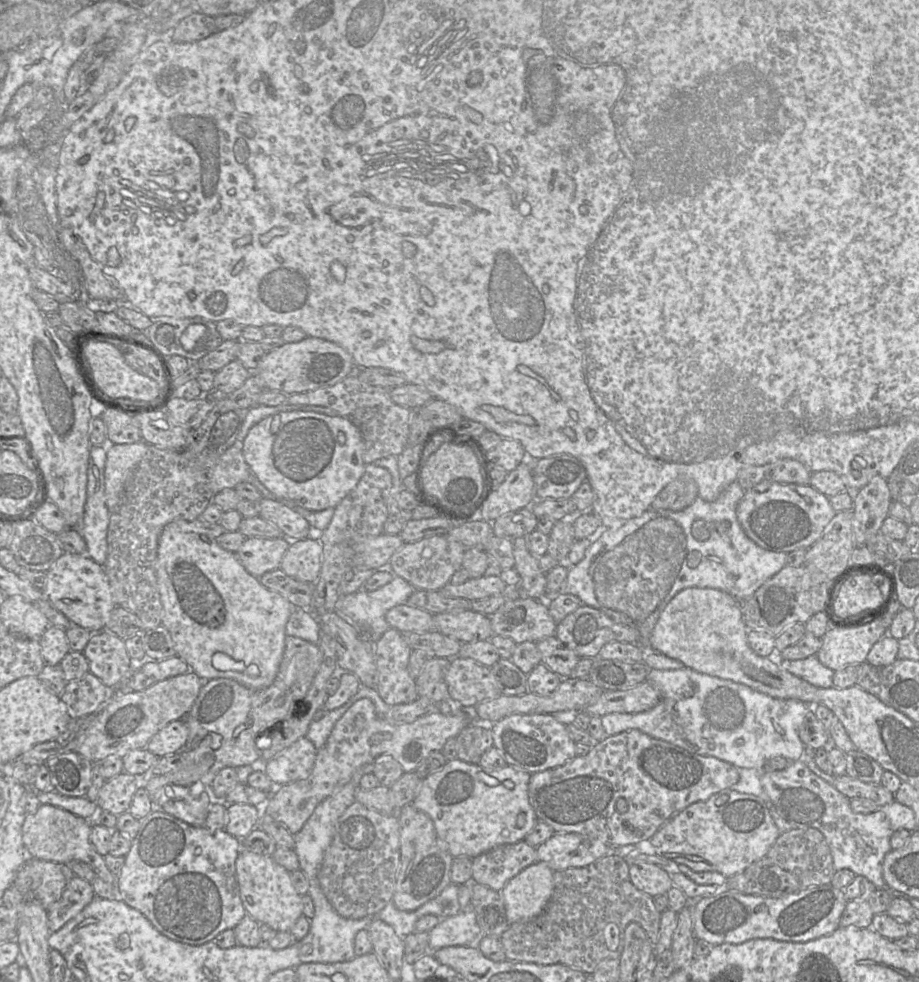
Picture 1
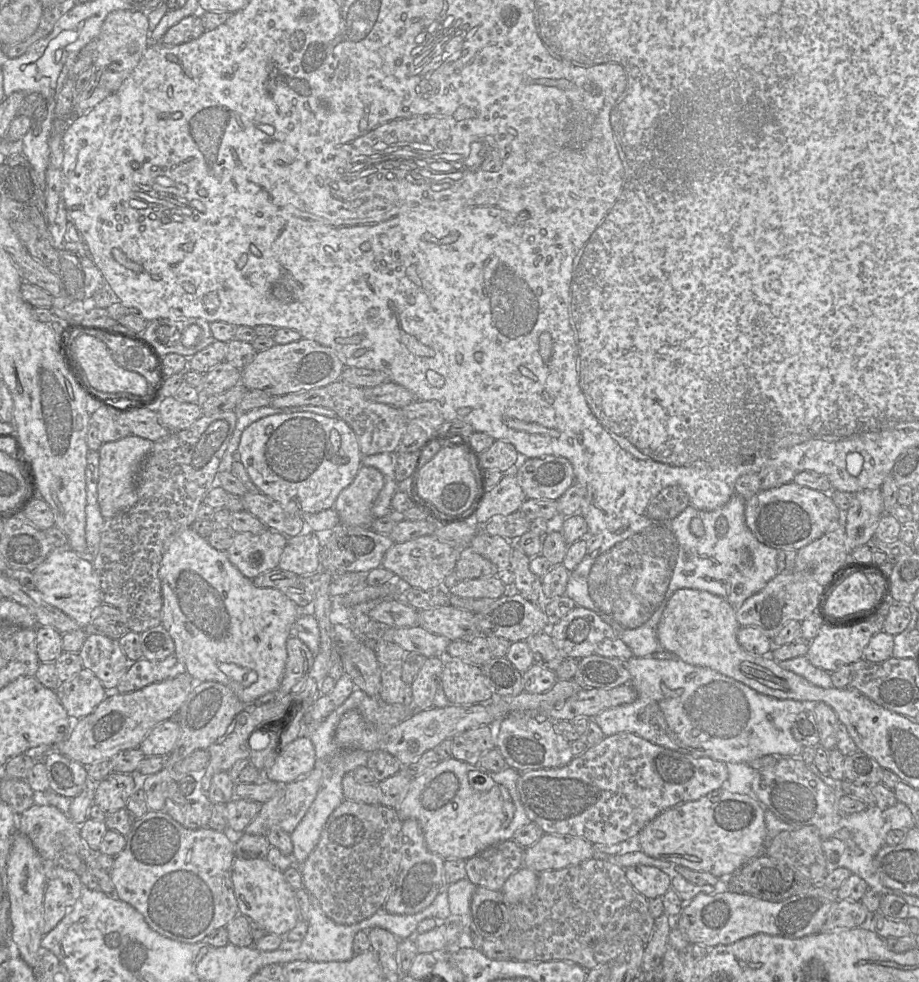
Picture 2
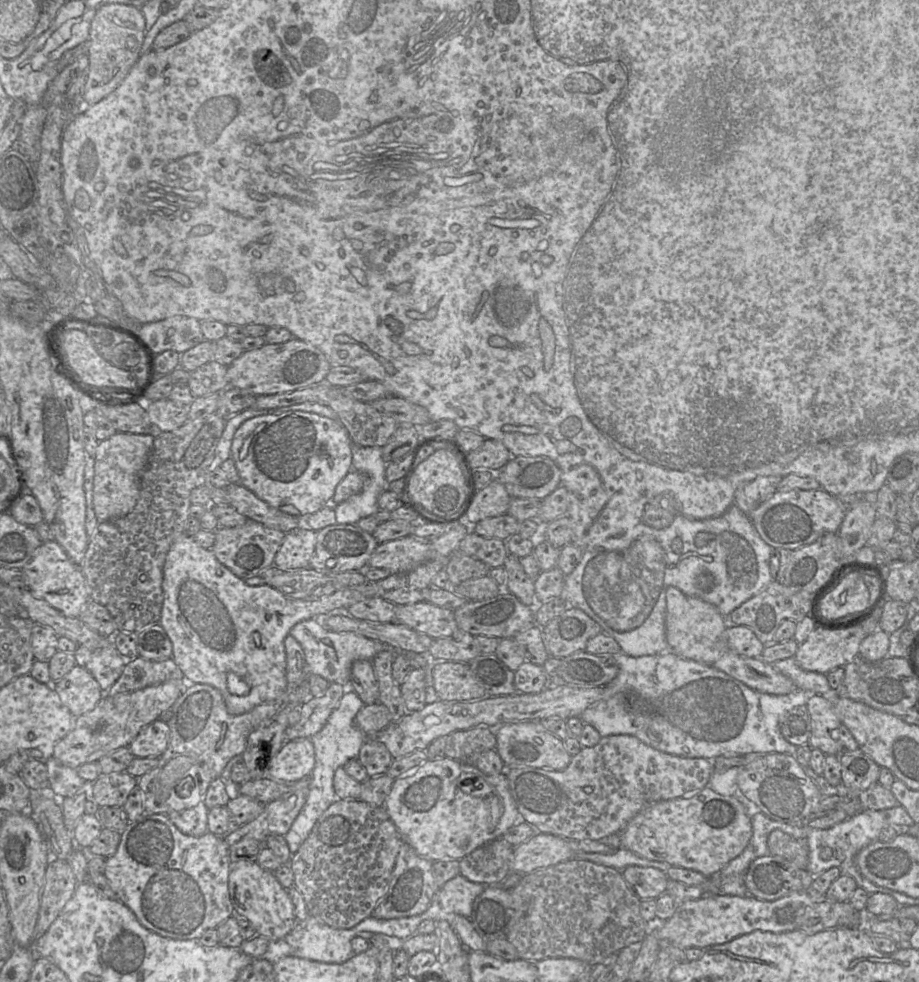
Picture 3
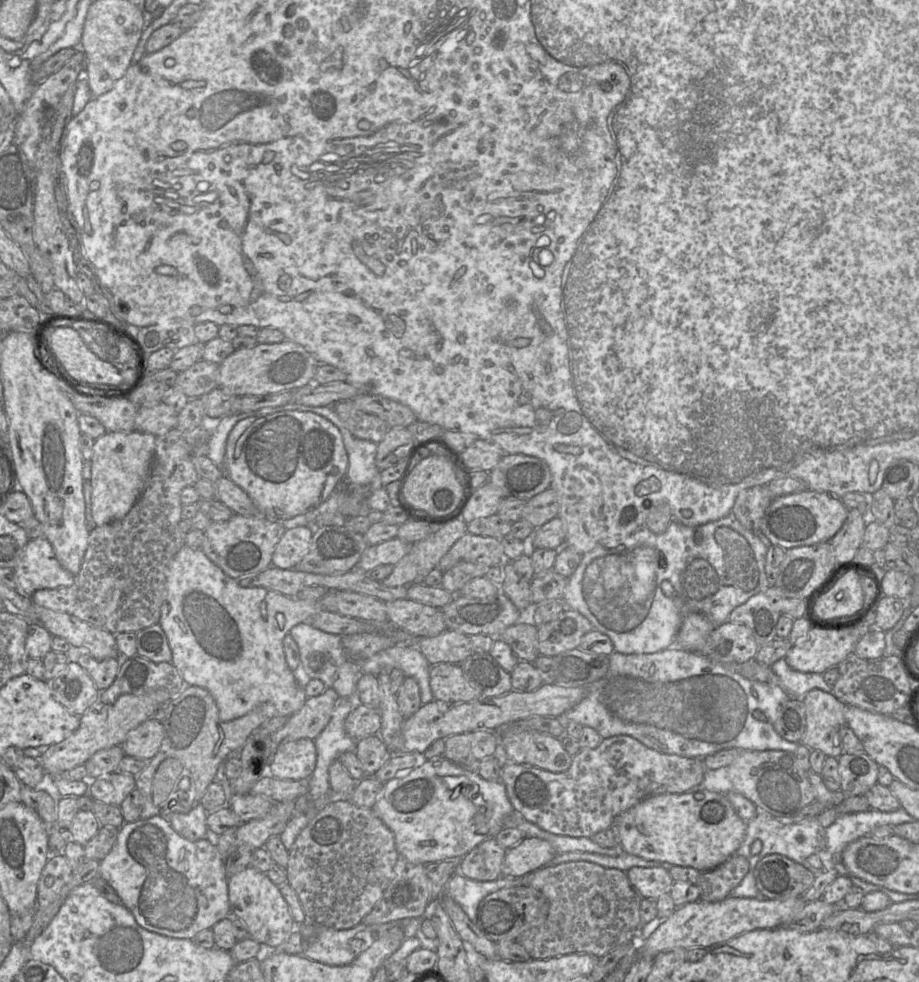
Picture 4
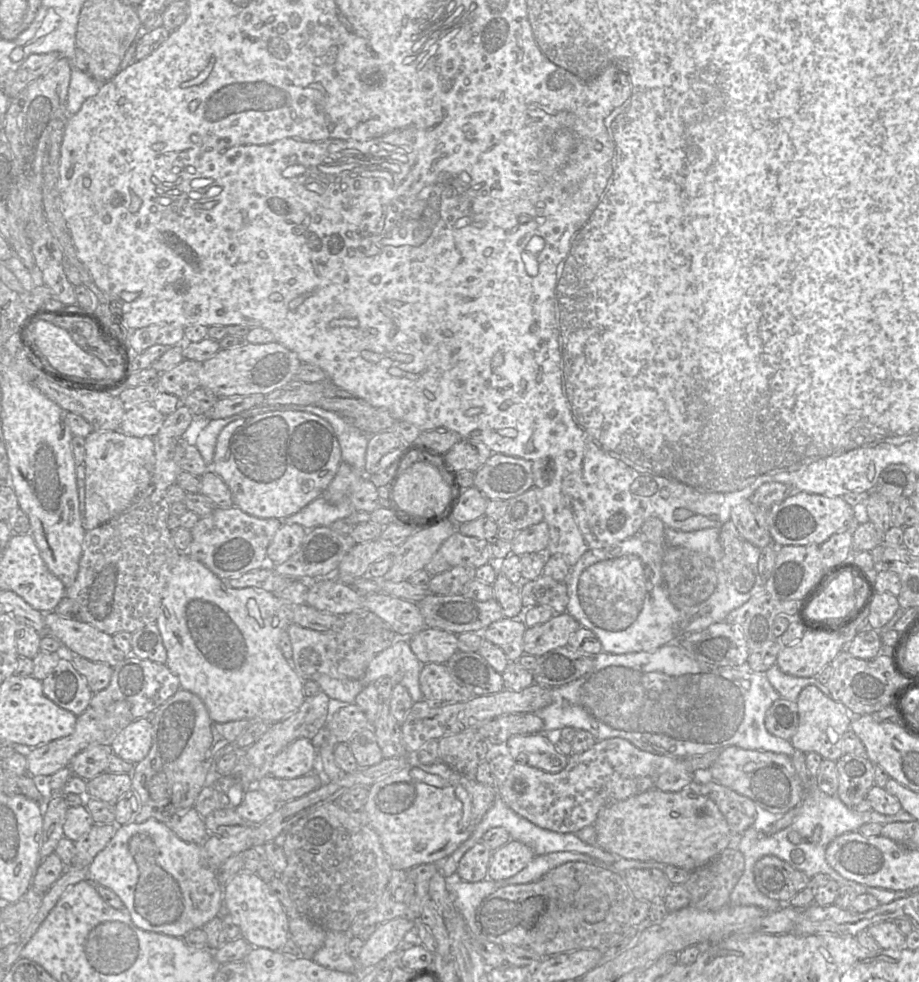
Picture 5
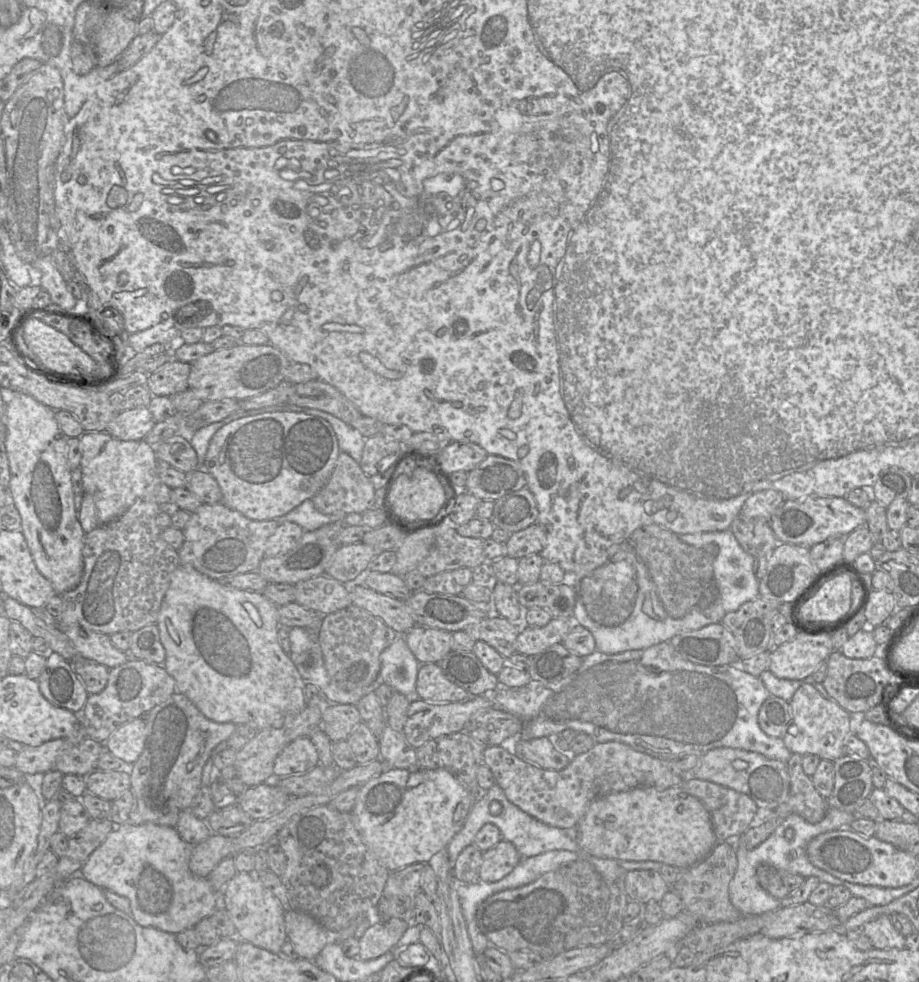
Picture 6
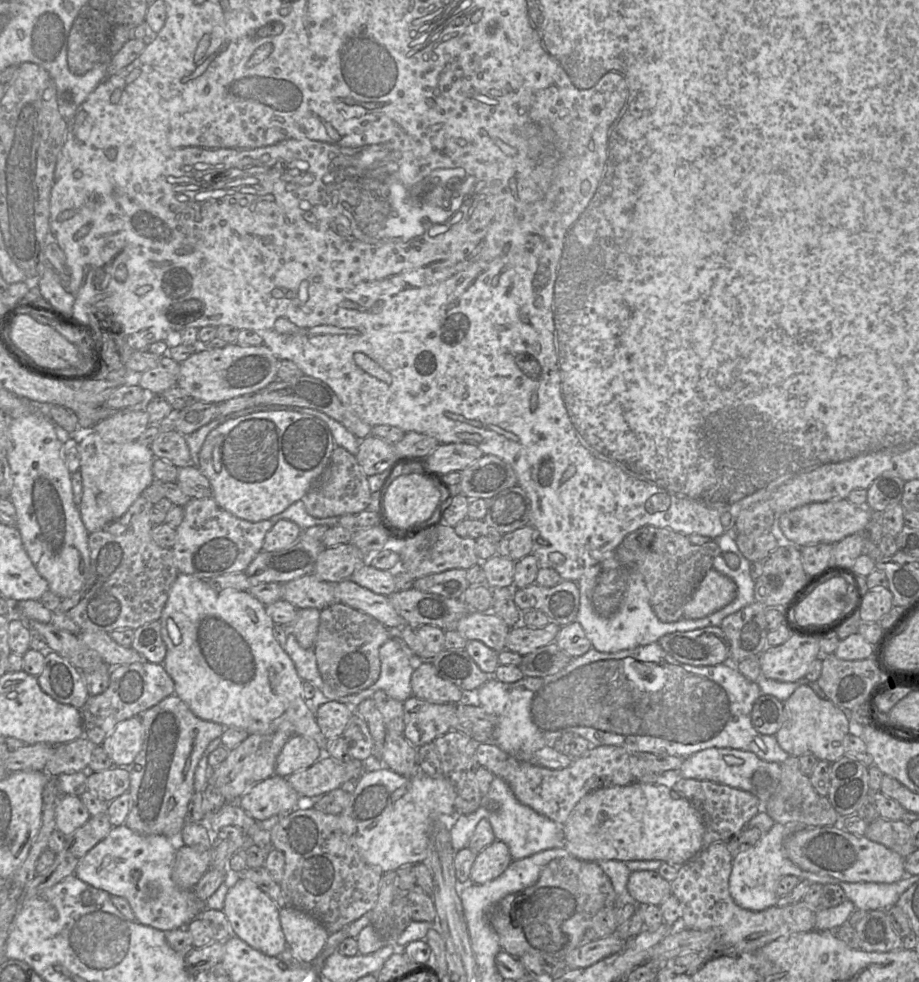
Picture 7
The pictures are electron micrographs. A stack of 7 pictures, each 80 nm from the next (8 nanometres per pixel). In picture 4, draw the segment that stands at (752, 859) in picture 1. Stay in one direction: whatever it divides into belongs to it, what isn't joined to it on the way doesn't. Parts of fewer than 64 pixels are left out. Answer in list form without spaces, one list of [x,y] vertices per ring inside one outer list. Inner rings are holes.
[[[703,789],[695,793],[647,797],[619,814],[613,822],[612,829],[618,834],[619,848],[622,852],[645,860],[667,862],[705,872],[718,867],[737,851],[745,837],[747,822],[738,816],[725,795]]]

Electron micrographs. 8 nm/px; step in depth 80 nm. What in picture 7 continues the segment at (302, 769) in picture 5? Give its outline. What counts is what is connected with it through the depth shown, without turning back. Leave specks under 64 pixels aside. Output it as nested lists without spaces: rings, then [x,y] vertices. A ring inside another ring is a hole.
[[[292,735],[279,753],[275,774],[284,778],[311,767],[323,755],[317,743],[302,735]]]

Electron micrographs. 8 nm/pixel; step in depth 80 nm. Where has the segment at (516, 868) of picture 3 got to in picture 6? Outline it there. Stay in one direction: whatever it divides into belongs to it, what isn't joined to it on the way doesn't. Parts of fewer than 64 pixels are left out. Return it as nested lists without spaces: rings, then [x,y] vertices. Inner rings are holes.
[[[501,840],[483,852],[479,869],[482,882],[499,881],[508,875],[522,860],[516,847],[509,841]]]

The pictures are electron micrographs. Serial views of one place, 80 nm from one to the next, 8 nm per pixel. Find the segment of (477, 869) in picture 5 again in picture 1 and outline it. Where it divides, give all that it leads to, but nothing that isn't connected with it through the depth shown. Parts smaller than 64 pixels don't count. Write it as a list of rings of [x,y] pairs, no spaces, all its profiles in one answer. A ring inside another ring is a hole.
[[[524,840],[500,845],[472,859],[472,881],[501,891],[511,878],[537,861],[536,848]]]

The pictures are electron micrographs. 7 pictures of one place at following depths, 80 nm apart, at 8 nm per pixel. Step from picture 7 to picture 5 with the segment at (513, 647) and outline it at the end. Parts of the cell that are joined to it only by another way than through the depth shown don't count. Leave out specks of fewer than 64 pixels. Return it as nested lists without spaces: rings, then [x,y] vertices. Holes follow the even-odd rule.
[[[568,612],[557,614],[549,621],[527,627],[523,636],[524,654],[541,656],[568,644],[570,636],[581,624]]]

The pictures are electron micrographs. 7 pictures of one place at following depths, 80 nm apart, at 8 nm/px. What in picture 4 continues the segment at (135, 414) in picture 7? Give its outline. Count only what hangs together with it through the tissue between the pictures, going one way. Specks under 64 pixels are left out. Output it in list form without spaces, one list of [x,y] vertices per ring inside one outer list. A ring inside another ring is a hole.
[[[160,402],[151,406],[138,406],[135,430],[159,436],[176,428],[178,413],[173,407]]]

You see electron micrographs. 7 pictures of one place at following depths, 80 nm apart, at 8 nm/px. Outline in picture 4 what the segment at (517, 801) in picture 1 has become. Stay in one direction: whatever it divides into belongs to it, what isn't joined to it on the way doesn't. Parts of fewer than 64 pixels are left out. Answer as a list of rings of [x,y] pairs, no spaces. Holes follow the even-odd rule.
[[[445,757],[426,760],[411,771],[384,782],[372,809],[393,832],[398,854],[413,864],[421,865],[463,858],[481,842],[495,838],[504,828],[505,819],[515,811],[501,780],[485,780],[477,772],[456,765]]]

